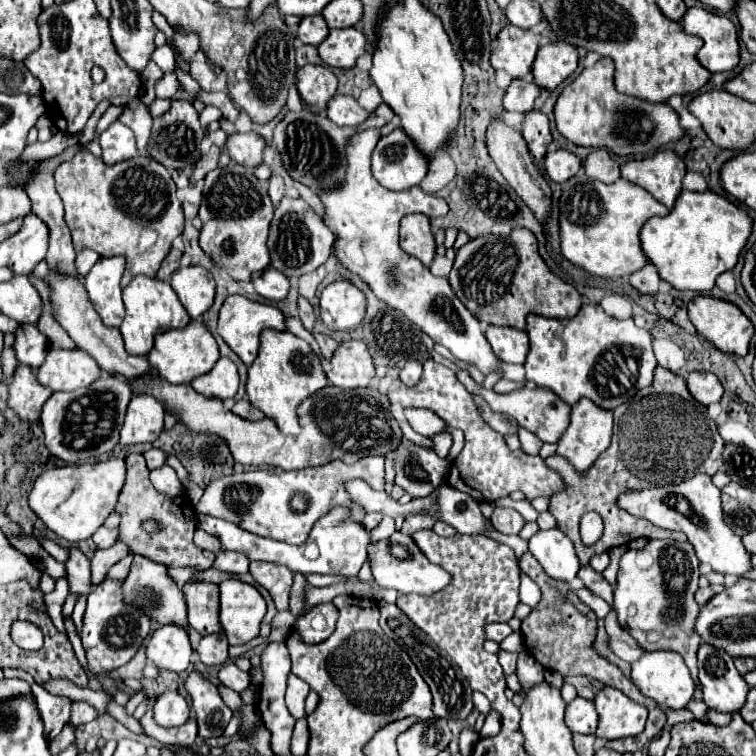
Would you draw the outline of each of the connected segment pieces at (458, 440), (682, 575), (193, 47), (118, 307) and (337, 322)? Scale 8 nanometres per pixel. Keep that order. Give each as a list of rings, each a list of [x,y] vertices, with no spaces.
[[[449,428],[448,431],[450,432],[450,434],[452,434],[453,444],[449,450],[447,459],[449,461],[454,461],[454,459],[456,459],[460,451],[462,450],[465,443],[465,439],[464,439],[464,434],[461,430],[455,428]]]
[[[672,539],[648,541],[644,549],[628,549],[620,557],[618,581],[614,591],[612,609],[616,611],[618,623],[626,629],[638,643],[642,651],[672,649],[680,653],[696,681],[696,697],[700,697],[696,651],[700,645],[700,635],[694,623],[700,613],[700,605],[694,601],[698,589],[698,559],[690,543],[678,543]]]
[[[174,31],[174,43],[176,43],[178,51],[180,51],[180,57],[176,57],[176,63],[178,63],[184,71],[188,71],[188,63],[190,63],[190,59],[194,57],[194,53],[198,51],[196,35],[192,35],[192,33],[184,35],[184,33],[180,33],[180,31]]]
[[[108,257],[100,259],[84,279],[96,313],[110,327],[120,327],[124,319],[124,303],[120,297],[122,273],[124,257]]]
[[[334,281],[320,295],[320,319],[328,329],[354,329],[366,313],[366,295],[350,281]]]

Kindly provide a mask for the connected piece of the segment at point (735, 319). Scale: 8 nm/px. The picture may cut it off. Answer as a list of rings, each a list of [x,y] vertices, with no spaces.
[[[698,295],[688,303],[688,317],[690,317],[692,325],[696,327],[698,335],[708,339],[722,353],[734,353],[740,357],[744,357],[748,353],[748,343],[754,335],[754,327],[750,323],[750,319],[736,305],[720,301],[720,299]]]

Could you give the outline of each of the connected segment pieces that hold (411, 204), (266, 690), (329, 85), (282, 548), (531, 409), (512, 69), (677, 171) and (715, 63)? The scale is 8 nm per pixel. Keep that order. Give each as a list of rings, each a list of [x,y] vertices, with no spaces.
[[[366,129],[350,137],[346,183],[334,191],[320,191],[320,199],[326,207],[326,225],[338,233],[336,255],[340,263],[360,275],[370,285],[374,295],[380,297],[380,301],[404,313],[434,343],[450,349],[456,359],[474,365],[484,375],[500,373],[500,361],[494,357],[482,333],[480,321],[464,309],[448,279],[432,275],[428,267],[404,253],[398,245],[398,223],[406,213],[423,213],[429,218],[442,217],[448,211],[446,201],[424,193],[420,187],[400,193],[384,189],[370,173],[370,155],[378,139],[380,133],[376,129]]]
[[[272,642],[261,655],[261,668],[264,671],[264,680],[258,689],[258,701],[256,711],[266,725],[266,729],[272,733],[270,745],[276,755],[290,755],[290,737],[294,729],[294,717],[284,705],[284,691],[287,687],[288,675],[291,673],[291,660],[285,642]]]
[[[304,65],[296,73],[296,87],[312,113],[326,109],[330,97],[336,93],[336,77],[330,69],[322,65]]]
[[[332,509],[332,513],[328,513],[328,517],[322,517],[314,525],[308,541],[300,547],[254,535],[250,531],[240,529],[238,525],[234,525],[230,521],[224,521],[224,519],[212,517],[212,515],[196,513],[192,519],[194,519],[198,529],[204,529],[208,535],[218,537],[222,551],[244,553],[250,561],[280,563],[280,565],[286,565],[292,573],[322,573],[322,575],[356,577],[360,567],[364,565],[364,561],[368,557],[366,545],[370,541],[370,533],[360,523],[352,523],[346,517],[348,517],[348,509]]]
[[[459,370],[456,375],[470,393],[482,395],[494,411],[512,415],[520,423],[520,427],[534,433],[542,443],[558,443],[560,437],[564,435],[564,431],[568,427],[568,421],[570,421],[570,409],[558,397],[552,397],[552,393],[548,393],[546,389],[522,387],[522,389],[510,391],[506,395],[498,395],[492,389],[484,389],[481,384],[476,383],[466,370]]]
[[[506,25],[494,41],[490,63],[494,69],[504,69],[512,77],[528,77],[530,67],[536,59],[538,45],[540,45],[538,33]]]
[[[670,149],[658,151],[646,159],[632,159],[620,167],[620,177],[640,185],[654,199],[668,209],[674,207],[676,197],[682,191],[682,177],[686,175],[684,161]]]
[[[690,7],[680,23],[686,33],[704,39],[704,47],[696,53],[696,59],[704,69],[718,73],[738,65],[738,35],[734,23],[726,15],[718,15],[704,7]]]

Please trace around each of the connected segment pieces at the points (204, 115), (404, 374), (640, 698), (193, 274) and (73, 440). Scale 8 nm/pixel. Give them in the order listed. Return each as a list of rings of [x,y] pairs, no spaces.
[[[210,105],[204,107],[199,113],[199,121],[205,135],[208,134],[208,130],[206,129],[208,124],[210,124],[211,121],[217,121],[221,116],[222,113],[218,108]]]
[[[407,361],[400,371],[400,379],[407,387],[417,384],[422,374],[423,364],[418,361]]]
[[[528,551],[520,557],[520,569],[540,587],[542,591],[542,599],[540,603],[532,609],[532,613],[522,621],[522,635],[524,635],[524,645],[526,645],[526,651],[534,655],[534,659],[538,663],[542,663],[546,669],[552,669],[552,671],[558,671],[560,675],[586,675],[590,679],[598,679],[602,681],[604,685],[612,685],[616,689],[620,689],[624,695],[628,695],[630,699],[634,699],[636,703],[644,705],[648,709],[648,721],[646,721],[646,729],[636,735],[636,737],[624,737],[624,739],[614,739],[614,741],[606,741],[608,749],[614,749],[618,753],[626,753],[626,751],[638,751],[642,749],[648,741],[652,741],[656,735],[660,735],[664,723],[666,723],[666,713],[658,707],[656,701],[644,697],[636,685],[622,675],[622,671],[612,665],[610,661],[606,661],[604,657],[600,657],[592,643],[596,639],[596,615],[594,611],[584,605],[576,593],[572,591],[570,583],[566,581],[558,581],[558,587],[556,587],[556,579],[548,577],[542,569],[542,565],[536,561],[536,557]]]
[[[180,267],[172,275],[172,289],[192,319],[198,319],[214,303],[214,277],[204,267]]]
[[[102,375],[86,389],[76,389],[70,393],[52,393],[42,409],[42,431],[46,435],[46,447],[50,453],[66,463],[88,463],[88,459],[110,453],[118,443],[120,429],[124,423],[126,407],[132,399],[132,387],[120,377]]]

